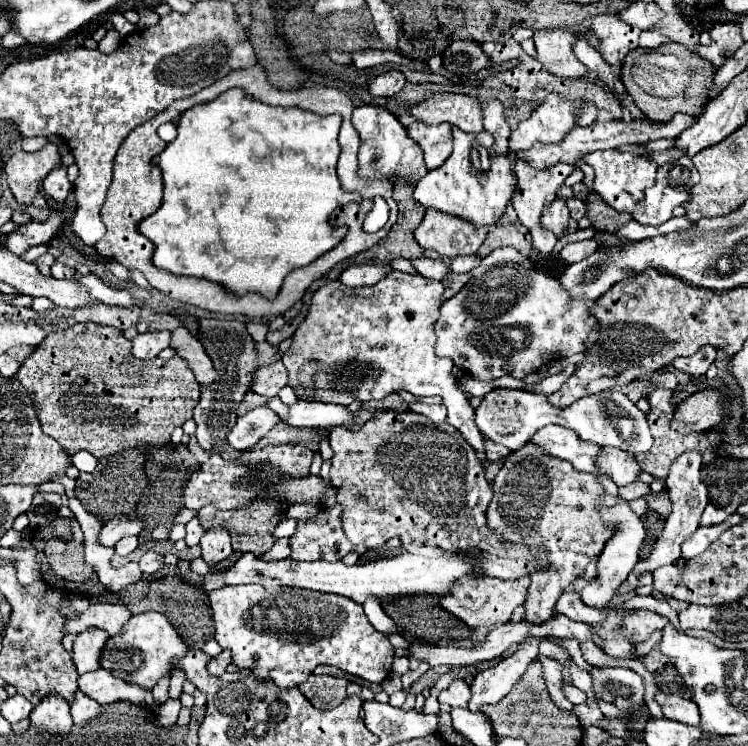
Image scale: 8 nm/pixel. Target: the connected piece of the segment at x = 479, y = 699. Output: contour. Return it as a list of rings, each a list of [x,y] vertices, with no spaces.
[[[537,638],[525,640],[515,654],[503,658],[493,668],[479,672],[471,682],[473,696],[469,702],[469,710],[481,712],[483,704],[497,704],[505,696],[505,690],[511,690],[513,684],[523,676],[527,666],[537,658],[537,644]]]

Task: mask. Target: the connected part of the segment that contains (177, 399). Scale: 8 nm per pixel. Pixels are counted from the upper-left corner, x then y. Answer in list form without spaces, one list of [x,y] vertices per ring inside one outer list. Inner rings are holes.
[[[93,322],[75,324],[49,334],[21,364],[17,378],[27,388],[35,404],[43,432],[55,438],[69,454],[89,450],[95,458],[105,458],[129,448],[149,450],[169,444],[171,432],[193,416],[193,408],[197,406],[201,392],[201,386],[187,366],[187,360],[181,356],[173,356],[171,360],[139,360],[131,356],[131,342],[117,328],[99,326]]]

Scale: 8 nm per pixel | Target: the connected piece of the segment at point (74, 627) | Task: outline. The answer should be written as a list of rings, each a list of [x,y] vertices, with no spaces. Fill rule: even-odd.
[[[91,604],[79,618],[67,620],[67,632],[83,632],[87,628],[101,628],[109,636],[117,636],[123,624],[129,620],[131,612],[121,604]]]

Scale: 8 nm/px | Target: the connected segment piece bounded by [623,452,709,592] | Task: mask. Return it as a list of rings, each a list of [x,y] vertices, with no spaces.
[[[683,452],[671,466],[669,470],[669,476],[667,476],[667,490],[669,490],[669,496],[671,496],[671,502],[673,502],[673,510],[671,514],[667,516],[665,520],[665,528],[663,528],[663,534],[659,536],[657,544],[655,544],[655,550],[653,554],[643,560],[643,562],[637,562],[637,566],[633,568],[633,572],[629,574],[627,582],[623,584],[623,592],[631,592],[637,588],[637,582],[639,582],[639,576],[643,572],[651,572],[663,564],[669,564],[669,562],[675,562],[679,560],[681,556],[681,544],[691,538],[695,534],[695,530],[699,528],[699,518],[701,518],[701,512],[703,508],[707,506],[709,502],[709,496],[707,496],[707,486],[703,484],[701,480],[701,456],[699,452]]]

